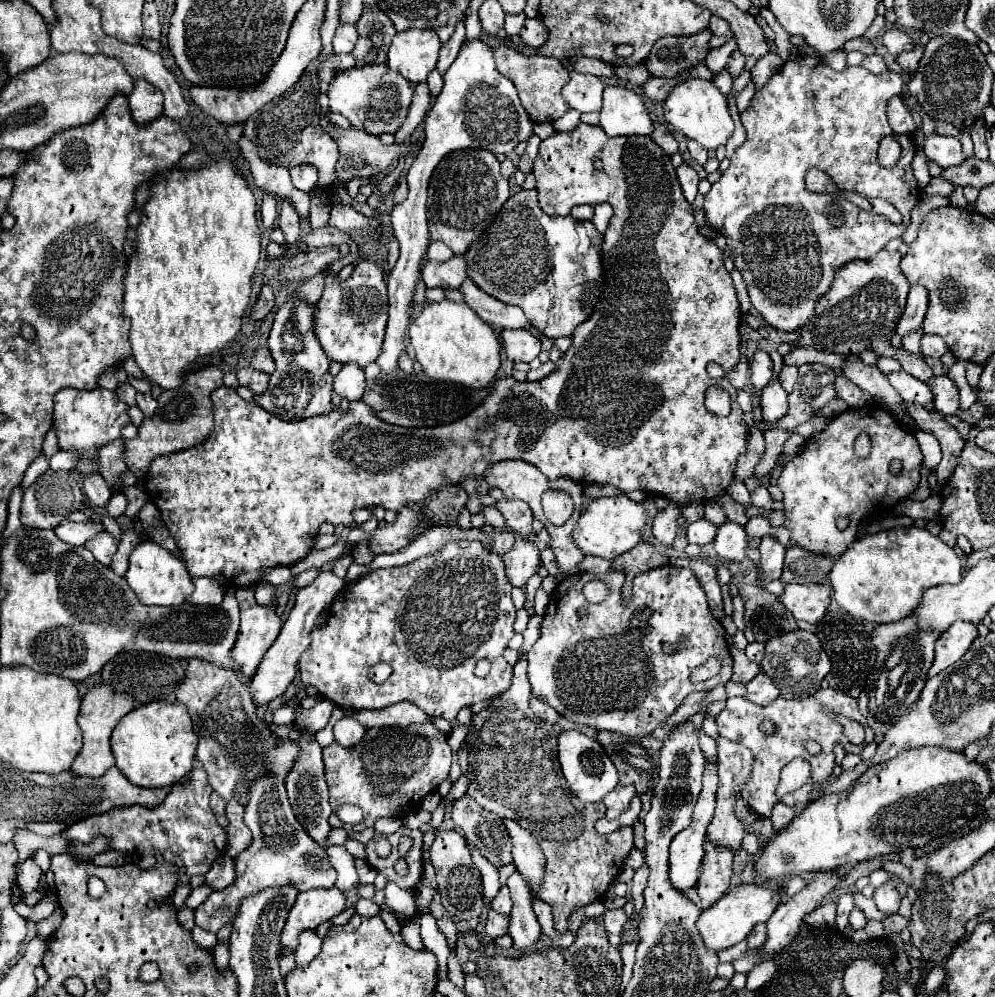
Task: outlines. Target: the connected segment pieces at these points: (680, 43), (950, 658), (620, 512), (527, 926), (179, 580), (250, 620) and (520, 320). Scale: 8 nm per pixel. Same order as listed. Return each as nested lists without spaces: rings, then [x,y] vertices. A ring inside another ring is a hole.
[[[710,31],[696,33],[690,37],[664,37],[658,39],[644,61],[644,67],[652,77],[672,77],[682,69],[702,61],[710,47],[708,39],[712,37]]]
[[[958,621],[954,623],[946,633],[940,635],[936,641],[936,657],[932,663],[932,669],[928,671],[928,679],[956,663],[972,645],[972,641],[978,637],[978,629],[972,623]]]
[[[620,493],[616,497],[600,497],[600,499],[592,499],[584,515],[580,515],[572,537],[586,555],[614,559],[642,541],[646,519],[648,519],[648,511],[642,507],[642,503],[632,501],[628,495]]]
[[[512,873],[506,885],[512,889],[512,901],[514,901],[508,935],[514,941],[512,947],[518,953],[524,953],[536,947],[540,939],[540,923],[532,911],[532,899],[528,895],[528,885],[524,885],[524,879],[518,873]]]
[[[142,541],[130,555],[130,569],[126,571],[128,585],[136,591],[140,601],[144,605],[182,605],[194,591],[192,577],[188,575],[188,569],[184,561],[174,557],[168,549],[160,547],[154,541]]]
[[[242,587],[242,589],[238,589],[236,599],[240,603],[240,631],[238,631],[236,643],[234,643],[234,647],[230,651],[230,659],[234,661],[234,665],[238,665],[240,675],[244,679],[244,683],[248,685],[252,681],[252,677],[254,677],[260,661],[262,661],[262,657],[266,655],[266,651],[270,649],[270,645],[278,637],[280,627],[282,627],[282,619],[274,613],[274,605],[262,607],[262,605],[256,603],[256,599],[254,599],[254,587]]]
[[[472,279],[464,281],[460,287],[464,293],[466,305],[476,311],[476,315],[496,329],[530,329],[532,323],[526,319],[524,311],[514,305],[504,305],[494,297],[488,297]]]

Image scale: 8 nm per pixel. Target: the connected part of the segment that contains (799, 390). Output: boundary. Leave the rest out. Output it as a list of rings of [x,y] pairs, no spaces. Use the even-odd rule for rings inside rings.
[[[806,363],[798,367],[798,381],[794,391],[788,395],[788,413],[775,424],[764,421],[754,423],[761,431],[780,428],[795,430],[804,421],[810,421],[814,411],[826,407],[834,397],[834,379],[836,373],[820,363]]]

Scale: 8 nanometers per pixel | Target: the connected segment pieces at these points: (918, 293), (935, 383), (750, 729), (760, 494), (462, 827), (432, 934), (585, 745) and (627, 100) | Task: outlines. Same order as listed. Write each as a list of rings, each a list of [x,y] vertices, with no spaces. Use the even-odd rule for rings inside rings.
[[[920,285],[910,287],[908,303],[906,303],[906,309],[904,309],[904,315],[902,315],[900,323],[896,325],[896,333],[900,337],[904,337],[904,335],[908,335],[912,331],[918,331],[922,321],[924,321],[926,307],[928,307],[928,291],[924,287],[920,287]]]
[[[946,375],[942,377],[932,377],[932,381],[928,381],[934,399],[934,411],[942,413],[942,415],[956,415],[958,407],[960,407],[960,399],[958,399],[958,387],[954,385],[954,381],[950,381]]]
[[[818,689],[812,697],[808,699],[784,699],[784,697],[778,697],[776,701],[772,701],[770,705],[754,705],[742,697],[734,697],[734,699],[728,699],[726,701],[726,707],[724,711],[716,717],[716,725],[718,725],[718,731],[722,737],[730,739],[730,741],[736,741],[736,743],[742,743],[746,745],[748,749],[752,749],[754,753],[754,769],[752,769],[752,775],[748,779],[748,785],[744,787],[744,799],[746,803],[762,817],[770,817],[770,811],[772,807],[782,801],[786,803],[788,807],[796,809],[796,807],[802,807],[808,803],[808,795],[812,791],[812,785],[816,781],[822,781],[822,779],[828,779],[832,769],[834,769],[834,745],[840,743],[844,747],[846,753],[856,753],[860,755],[862,749],[874,741],[874,733],[872,729],[868,727],[868,723],[864,721],[864,717],[860,715],[858,711],[858,703],[856,699],[848,697],[846,693],[842,691],[836,691],[836,689]],[[828,711],[832,713],[842,713],[844,717],[852,719],[852,721],[858,721],[864,731],[866,731],[866,739],[862,745],[852,745],[846,735],[844,735],[844,727],[836,721],[836,719],[830,719]],[[762,721],[772,721],[776,731],[774,733],[762,733],[760,729],[760,723]],[[806,741],[816,741],[822,749],[818,755],[810,755],[808,749],[806,749]],[[794,757],[802,757],[810,763],[810,779],[804,783],[804,787],[800,787],[798,791],[794,793],[788,793],[784,795],[782,799],[776,797],[776,789],[778,789],[778,783],[780,783],[780,771],[786,763],[790,763]]]
[[[758,485],[754,491],[750,491],[750,503],[752,503],[752,507],[770,511],[774,499],[772,499],[772,495],[768,493],[768,487],[766,487],[766,485]]]
[[[464,795],[452,805],[452,821],[468,841],[468,847],[486,857],[496,869],[512,863],[512,841],[496,813],[486,811],[470,795]]]
[[[420,915],[420,933],[422,933],[422,943],[426,949],[430,949],[436,959],[438,959],[438,977],[440,981],[448,979],[448,967],[446,967],[446,959],[450,955],[450,947],[446,943],[444,933],[438,929],[436,919],[432,915]]]
[[[562,731],[558,735],[558,759],[560,759],[562,773],[564,773],[566,781],[568,781],[570,791],[580,801],[598,803],[618,785],[618,771],[616,771],[612,759],[606,755],[604,747],[596,739],[590,739],[584,733]]]
[[[620,85],[604,89],[600,127],[606,131],[608,137],[654,133],[654,125],[644,107],[642,97]],[[602,115],[604,115],[604,127],[602,127]]]

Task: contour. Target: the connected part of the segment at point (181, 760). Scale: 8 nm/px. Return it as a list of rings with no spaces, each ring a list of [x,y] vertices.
[[[154,701],[132,709],[112,731],[112,753],[116,767],[126,775],[126,779],[140,787],[162,789],[182,781],[194,763],[198,737],[192,729],[192,719],[184,705],[172,705],[164,701]]]

